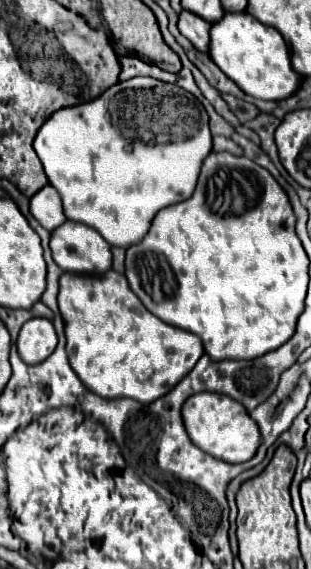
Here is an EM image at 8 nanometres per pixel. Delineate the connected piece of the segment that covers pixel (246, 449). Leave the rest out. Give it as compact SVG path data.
M196 393L186 399L182 405L182 419L188 431L188 437L200 447L202 451L210 453L216 459L228 463L244 463L254 457L254 451L260 443L260 431L254 419L248 415L242 403L234 401L232 397L220 393Z

